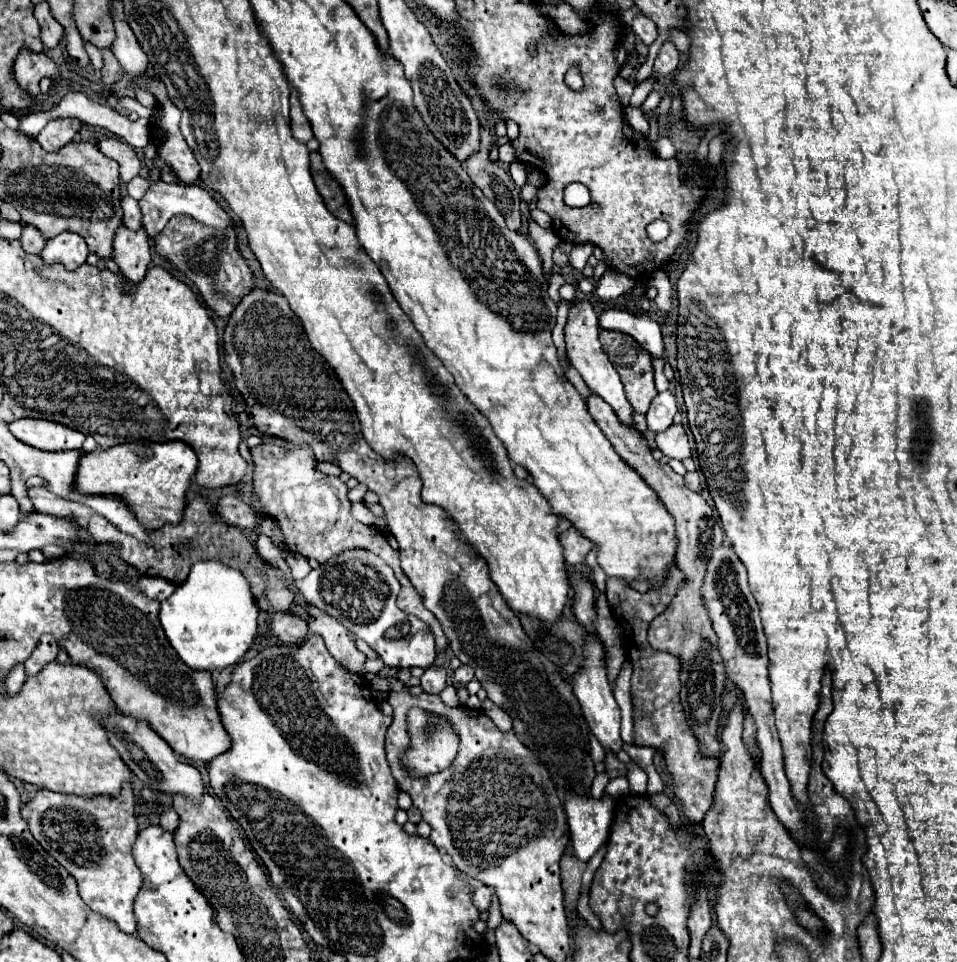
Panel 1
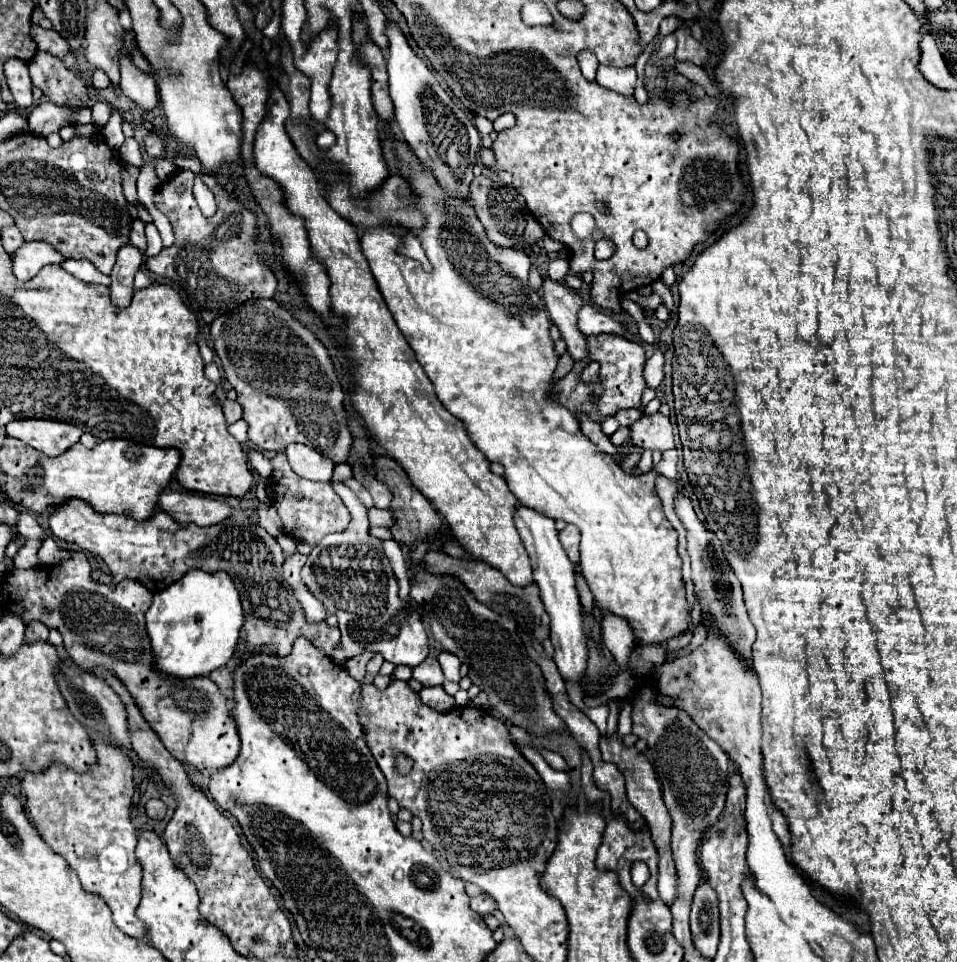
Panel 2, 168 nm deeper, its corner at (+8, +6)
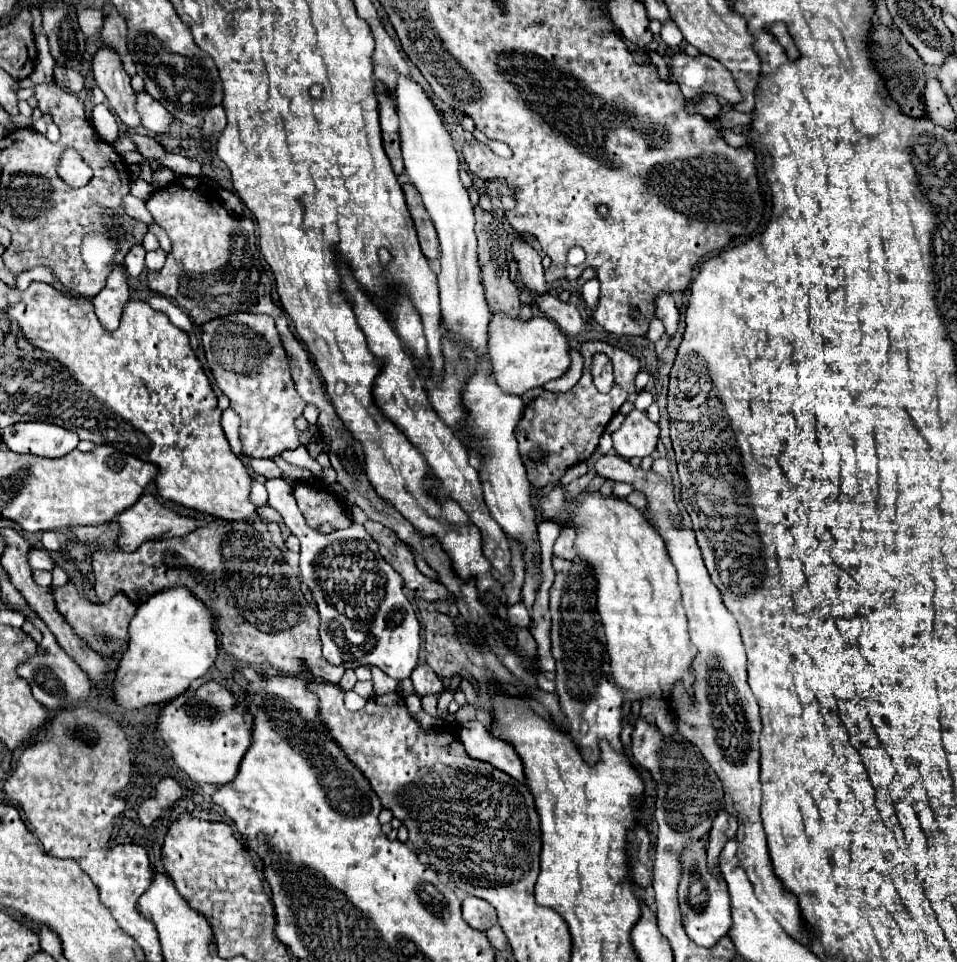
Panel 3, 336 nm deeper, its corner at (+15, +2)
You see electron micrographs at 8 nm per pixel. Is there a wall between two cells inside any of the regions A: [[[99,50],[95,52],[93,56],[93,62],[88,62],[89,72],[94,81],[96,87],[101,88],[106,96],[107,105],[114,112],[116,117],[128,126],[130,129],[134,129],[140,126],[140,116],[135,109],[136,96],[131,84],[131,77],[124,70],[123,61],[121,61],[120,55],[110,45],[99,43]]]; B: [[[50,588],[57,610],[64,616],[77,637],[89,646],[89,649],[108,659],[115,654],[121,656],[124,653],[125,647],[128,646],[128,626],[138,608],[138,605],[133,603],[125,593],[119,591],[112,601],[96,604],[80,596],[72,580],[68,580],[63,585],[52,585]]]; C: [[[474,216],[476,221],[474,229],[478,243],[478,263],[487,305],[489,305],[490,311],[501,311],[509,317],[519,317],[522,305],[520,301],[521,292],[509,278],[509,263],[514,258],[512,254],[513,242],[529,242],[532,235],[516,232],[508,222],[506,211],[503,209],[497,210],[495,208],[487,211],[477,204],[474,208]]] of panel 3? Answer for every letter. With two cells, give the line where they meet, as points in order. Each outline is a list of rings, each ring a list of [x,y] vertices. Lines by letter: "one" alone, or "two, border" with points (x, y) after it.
A: one
B: one
C: one

